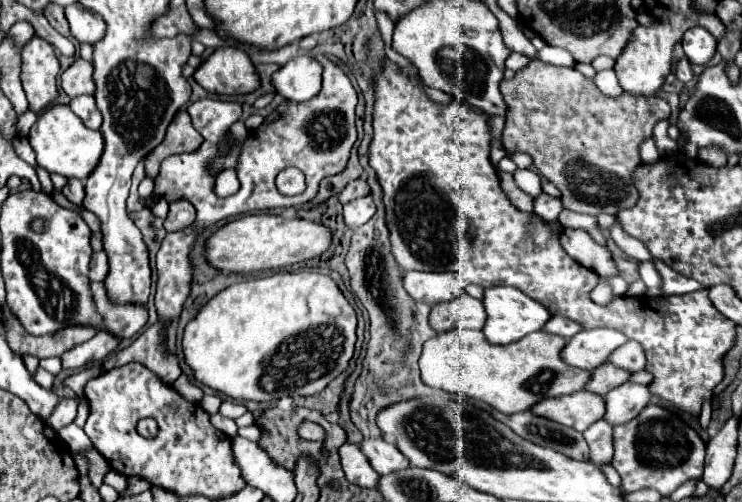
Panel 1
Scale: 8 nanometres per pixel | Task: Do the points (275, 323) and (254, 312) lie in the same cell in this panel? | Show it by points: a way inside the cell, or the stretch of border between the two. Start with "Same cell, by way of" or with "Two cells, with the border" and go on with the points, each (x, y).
Same cell, by way of (265, 313)

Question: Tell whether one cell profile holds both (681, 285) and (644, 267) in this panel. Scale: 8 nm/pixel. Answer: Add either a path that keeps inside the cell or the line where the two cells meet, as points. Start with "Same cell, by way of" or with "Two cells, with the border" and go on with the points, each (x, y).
Two cells, with the border (653, 262), (655, 269), (659, 272), (659, 277), (661, 277), (662, 279), (660, 292)

